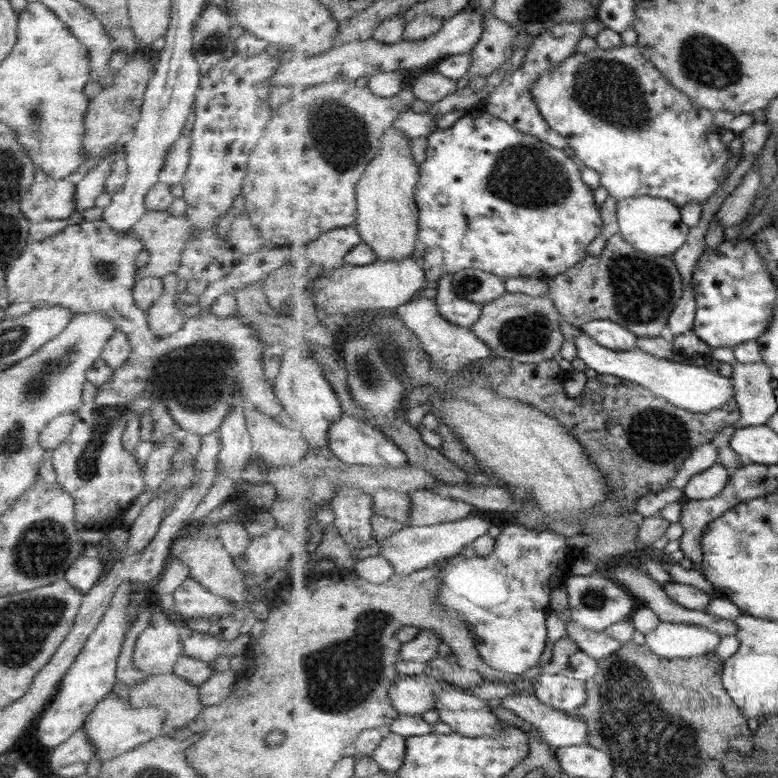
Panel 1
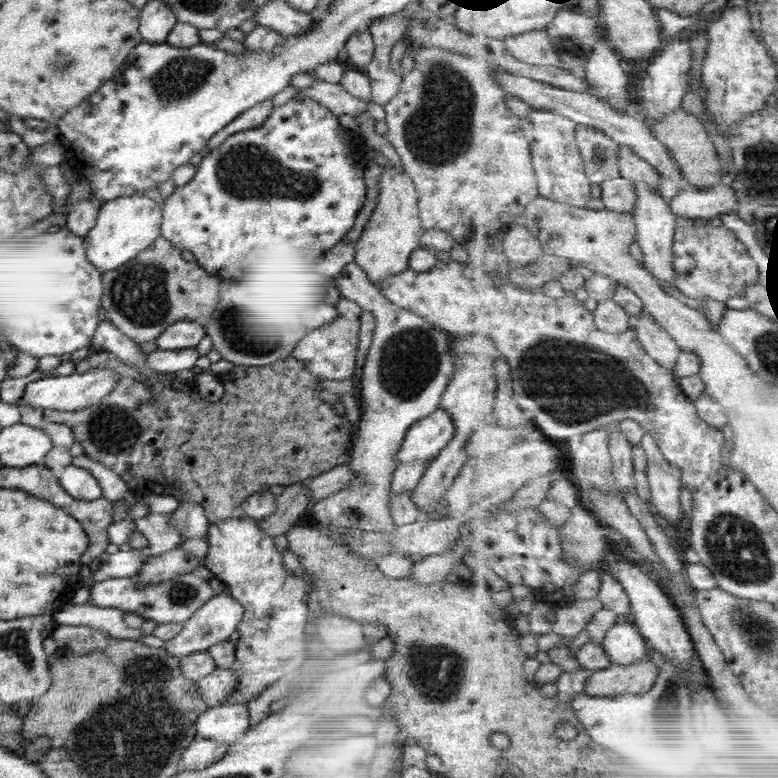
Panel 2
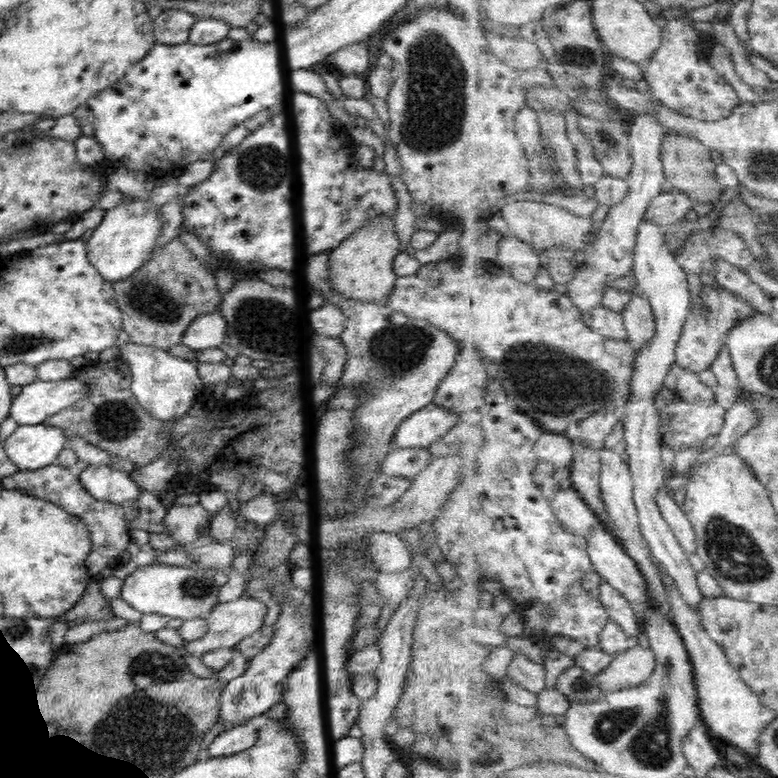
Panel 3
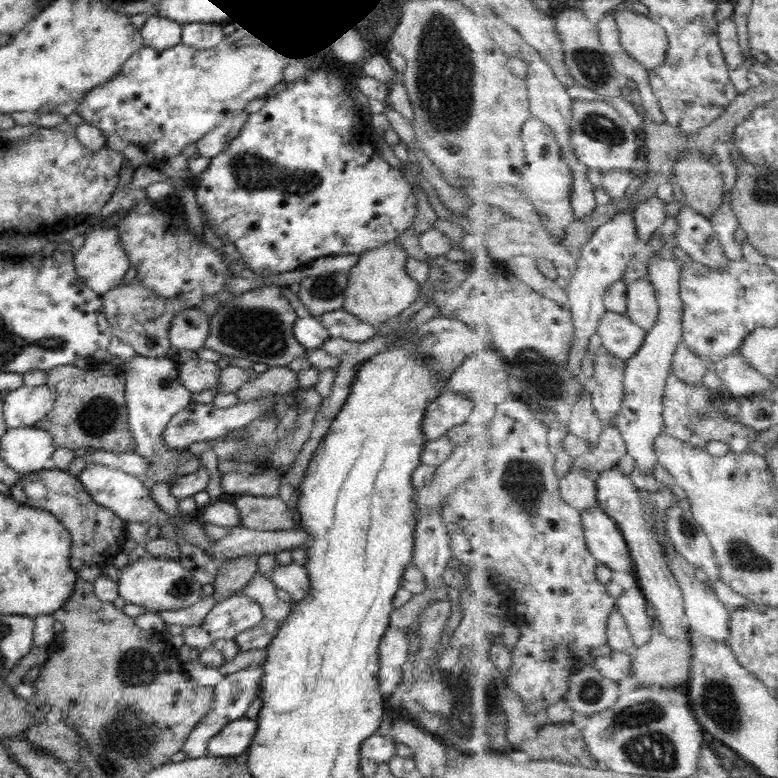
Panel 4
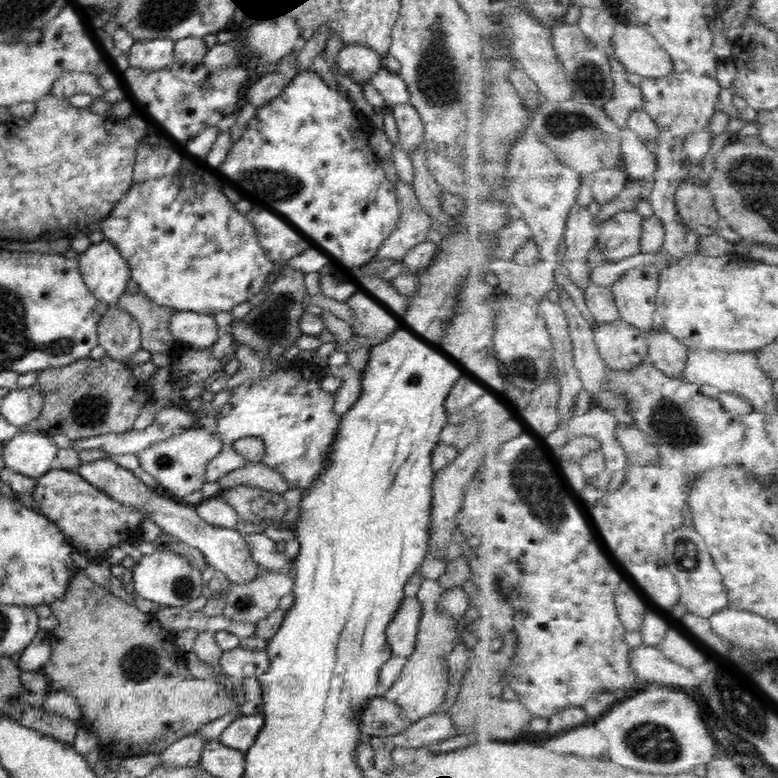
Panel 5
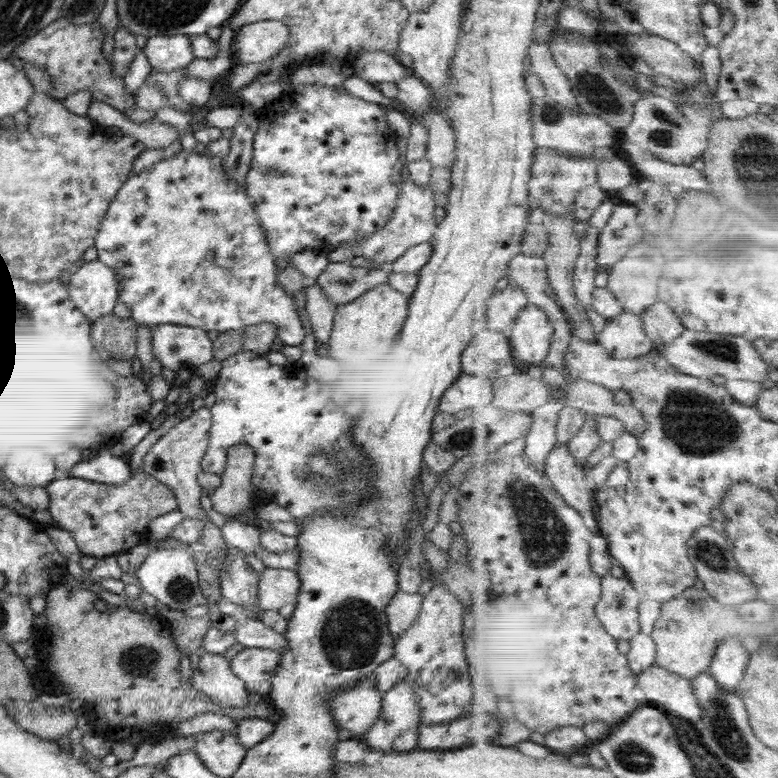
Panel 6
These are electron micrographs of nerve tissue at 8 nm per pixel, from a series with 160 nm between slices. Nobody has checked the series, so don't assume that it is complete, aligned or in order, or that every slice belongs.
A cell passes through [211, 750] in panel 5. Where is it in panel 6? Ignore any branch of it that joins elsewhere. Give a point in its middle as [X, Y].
[218, 751]

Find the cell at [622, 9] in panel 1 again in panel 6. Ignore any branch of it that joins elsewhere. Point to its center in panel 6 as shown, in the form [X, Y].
[164, 54]

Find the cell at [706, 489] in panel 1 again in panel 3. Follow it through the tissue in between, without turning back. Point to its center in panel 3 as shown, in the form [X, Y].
[103, 483]

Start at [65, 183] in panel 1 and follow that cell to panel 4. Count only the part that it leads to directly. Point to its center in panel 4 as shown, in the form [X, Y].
[649, 217]

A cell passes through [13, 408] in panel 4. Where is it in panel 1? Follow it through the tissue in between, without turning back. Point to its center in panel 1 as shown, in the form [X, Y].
[697, 389]

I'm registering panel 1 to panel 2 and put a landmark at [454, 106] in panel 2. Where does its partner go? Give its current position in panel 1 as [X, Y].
[323, 106]

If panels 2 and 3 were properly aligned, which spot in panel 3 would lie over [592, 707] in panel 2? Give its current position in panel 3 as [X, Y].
[581, 708]

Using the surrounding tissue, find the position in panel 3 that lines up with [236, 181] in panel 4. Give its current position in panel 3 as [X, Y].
[256, 179]

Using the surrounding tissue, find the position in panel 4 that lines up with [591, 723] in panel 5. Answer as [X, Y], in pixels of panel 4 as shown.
[583, 732]

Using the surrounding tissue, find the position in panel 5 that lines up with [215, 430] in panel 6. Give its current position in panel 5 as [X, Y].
[222, 423]

